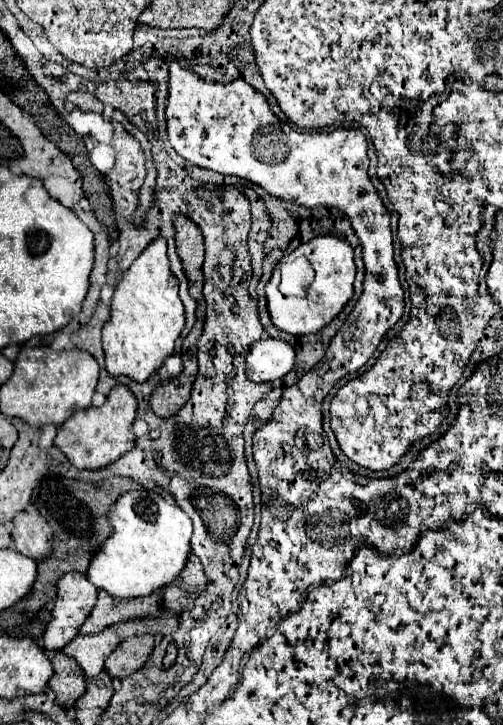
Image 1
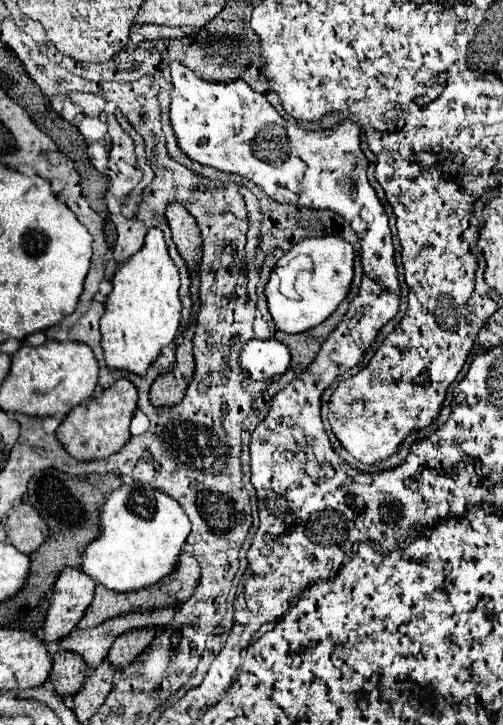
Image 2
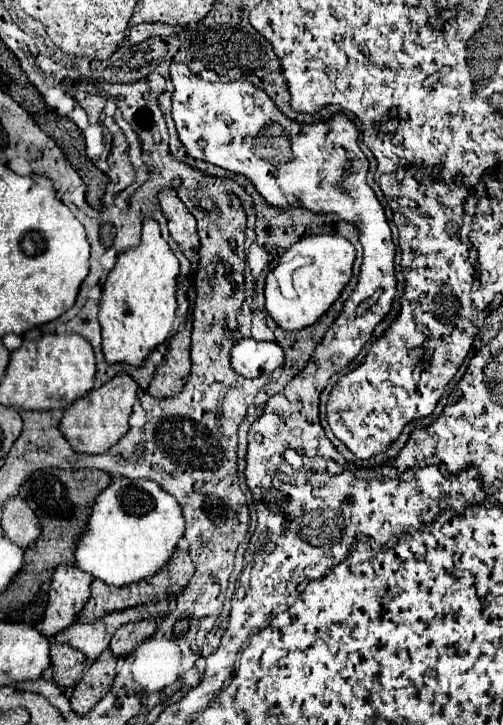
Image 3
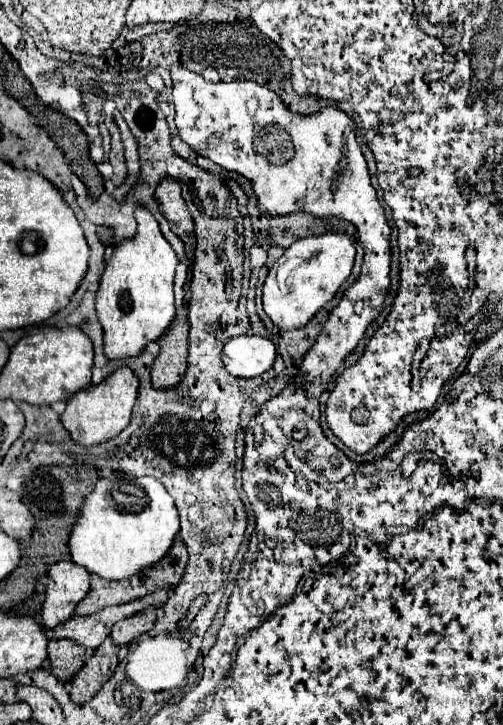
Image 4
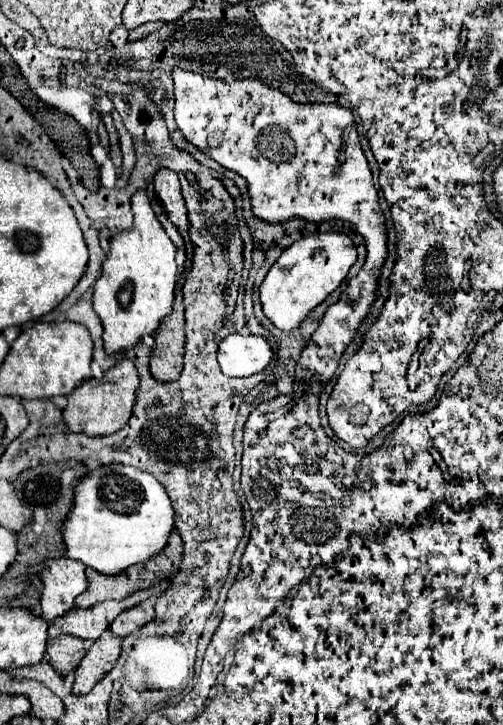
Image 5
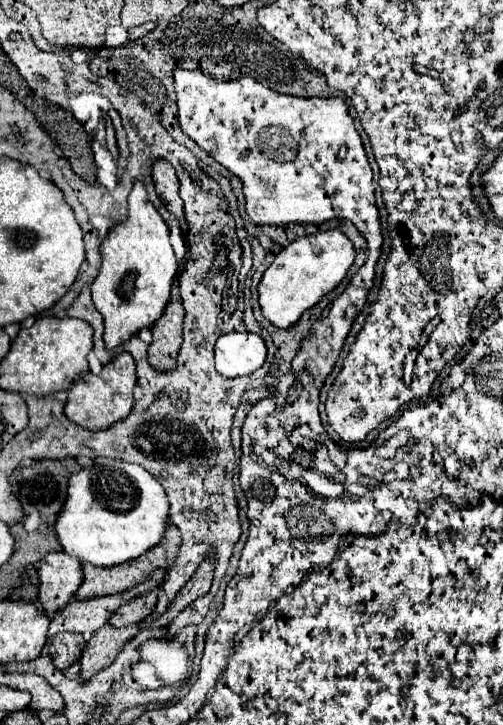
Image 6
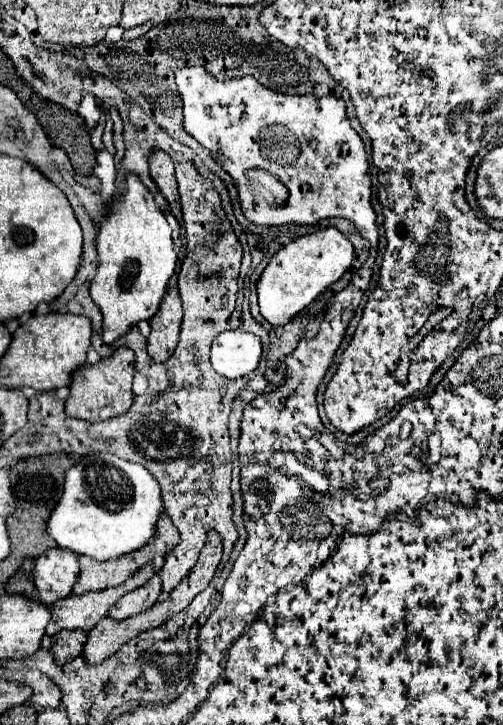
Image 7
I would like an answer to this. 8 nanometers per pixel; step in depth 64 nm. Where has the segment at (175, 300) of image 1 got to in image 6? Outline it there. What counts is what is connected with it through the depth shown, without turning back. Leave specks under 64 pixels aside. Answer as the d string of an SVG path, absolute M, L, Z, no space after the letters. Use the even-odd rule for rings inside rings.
M134 180L132 192L128 196L128 216L112 226L112 230L106 234L106 238L100 244L100 256L102 266L96 276L96 280L90 284L92 290L92 302L96 310L104 316L104 342L106 348L112 350L114 346L128 340L132 334L136 334L142 328L150 328L160 316L164 306L170 300L170 286L178 272L178 260L174 256L174 250L170 246L170 232L154 204L148 200L148 194L140 180Z

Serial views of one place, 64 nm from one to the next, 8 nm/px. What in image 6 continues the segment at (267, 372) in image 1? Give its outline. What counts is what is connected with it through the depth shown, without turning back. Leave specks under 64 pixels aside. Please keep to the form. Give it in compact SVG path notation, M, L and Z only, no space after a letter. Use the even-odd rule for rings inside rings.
M228 332L216 340L216 370L226 378L248 376L266 360L266 344L252 332Z

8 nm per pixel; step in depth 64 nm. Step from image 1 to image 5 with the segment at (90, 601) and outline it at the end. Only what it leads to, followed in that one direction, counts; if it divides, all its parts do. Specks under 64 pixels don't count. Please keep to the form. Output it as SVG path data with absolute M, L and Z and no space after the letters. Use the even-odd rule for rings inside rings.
M70 558L48 560L42 568L42 618L52 622L74 608L74 598L86 590L84 564Z

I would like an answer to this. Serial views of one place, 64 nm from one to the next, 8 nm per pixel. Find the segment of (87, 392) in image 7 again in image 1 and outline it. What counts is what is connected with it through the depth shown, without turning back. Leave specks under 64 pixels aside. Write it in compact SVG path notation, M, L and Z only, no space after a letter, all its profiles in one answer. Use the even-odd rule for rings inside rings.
M118 384L106 396L106 402L100 408L90 406L86 410L74 412L70 420L66 420L66 424L58 428L54 444L66 454L66 458L76 468L102 468L134 446L132 434L134 418L136 418L136 396L130 392L126 384Z

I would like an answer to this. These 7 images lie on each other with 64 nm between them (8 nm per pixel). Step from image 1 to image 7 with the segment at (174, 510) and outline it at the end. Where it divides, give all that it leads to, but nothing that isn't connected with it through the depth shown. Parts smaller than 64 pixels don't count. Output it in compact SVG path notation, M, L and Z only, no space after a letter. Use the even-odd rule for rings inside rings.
M98 452L94 460L88 454L64 474L62 498L46 522L46 532L60 548L86 554L94 560L112 560L142 548L154 536L154 524L160 512L160 486L144 466L110 452Z

